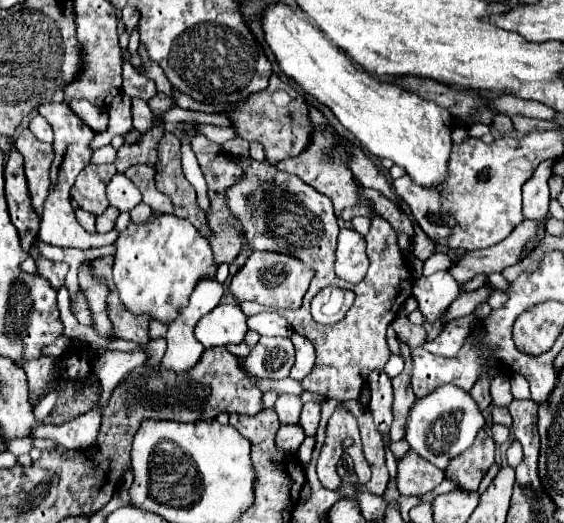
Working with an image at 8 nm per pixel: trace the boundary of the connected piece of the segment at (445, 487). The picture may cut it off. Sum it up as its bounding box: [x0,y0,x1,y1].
[420,479,457,503]

